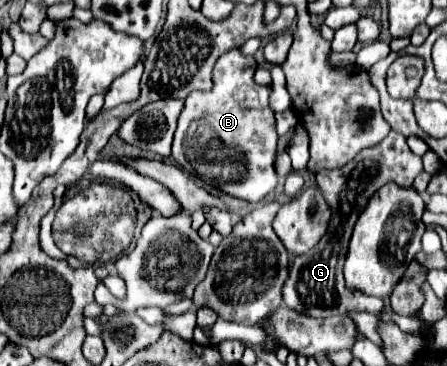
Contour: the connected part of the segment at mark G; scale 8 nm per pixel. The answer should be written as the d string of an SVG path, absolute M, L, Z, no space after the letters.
M391 131L379 145L371 149L363 149L359 157L349 161L347 165L331 171L317 171L315 181L323 189L325 197L329 199L333 207L333 217L329 223L327 235L313 247L309 253L299 255L293 259L289 267L289 279L283 287L283 301L297 309L299 313L311 315L311 317L331 317L335 315L345 315L351 311L367 311L377 317L383 313L383 299L379 297L369 297L359 291L351 291L345 287L343 279L343 263L347 255L347 245L351 239L353 225L365 207L365 203L375 195L375 191L389 181L399 183L401 187L411 187L413 179L423 171L421 157L415 155L407 143L405 137Z

